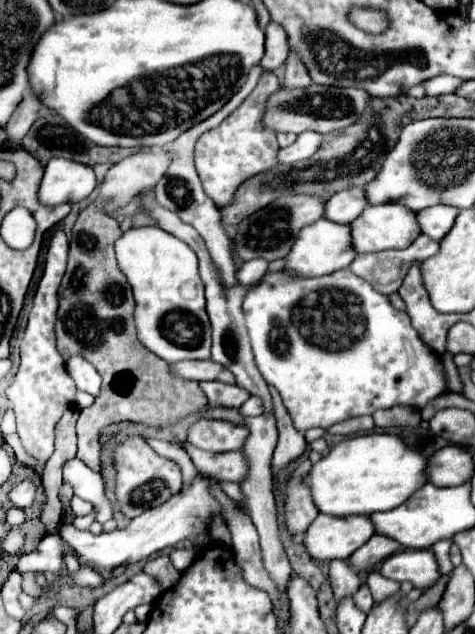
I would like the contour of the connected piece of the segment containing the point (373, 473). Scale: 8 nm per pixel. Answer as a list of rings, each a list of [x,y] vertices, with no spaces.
[[[364,434],[336,444],[330,454],[314,464],[312,472],[306,476],[306,484],[312,488],[312,498],[320,512],[330,516],[368,516],[392,510],[420,490],[428,482],[426,464],[428,456],[410,448],[396,434]]]

